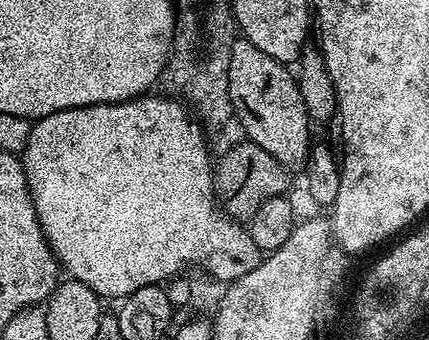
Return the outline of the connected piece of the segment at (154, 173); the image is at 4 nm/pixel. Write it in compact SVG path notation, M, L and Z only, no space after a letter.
M143 95L132 101L120 103L108 103L107 105L85 105L75 109L61 109L47 117L39 117L30 126L26 150L20 154L20 160L26 172L26 182L32 195L32 203L36 207L38 222L42 228L42 236L50 245L58 259L59 266L66 269L73 280L92 287L99 297L109 299L118 297L125 299L130 294L140 291L140 287L149 285L162 285L171 278L179 276L189 261L206 261L205 271L213 280L221 283L229 283L248 275L262 262L263 254L252 243L252 235L245 224L239 223L234 218L222 211L218 204L218 194L214 191L214 169L212 157L210 161L210 149L206 146L206 137L203 126L192 116L191 110L181 100L169 101L166 97L154 97L155 95Z

